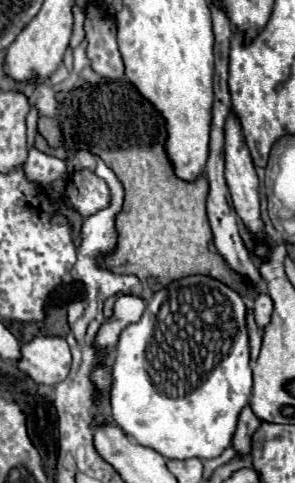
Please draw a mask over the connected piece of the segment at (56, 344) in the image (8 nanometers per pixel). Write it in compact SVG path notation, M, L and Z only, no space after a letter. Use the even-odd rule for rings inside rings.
M35 336L21 346L19 370L27 372L37 384L59 384L71 368L71 352L65 338Z

